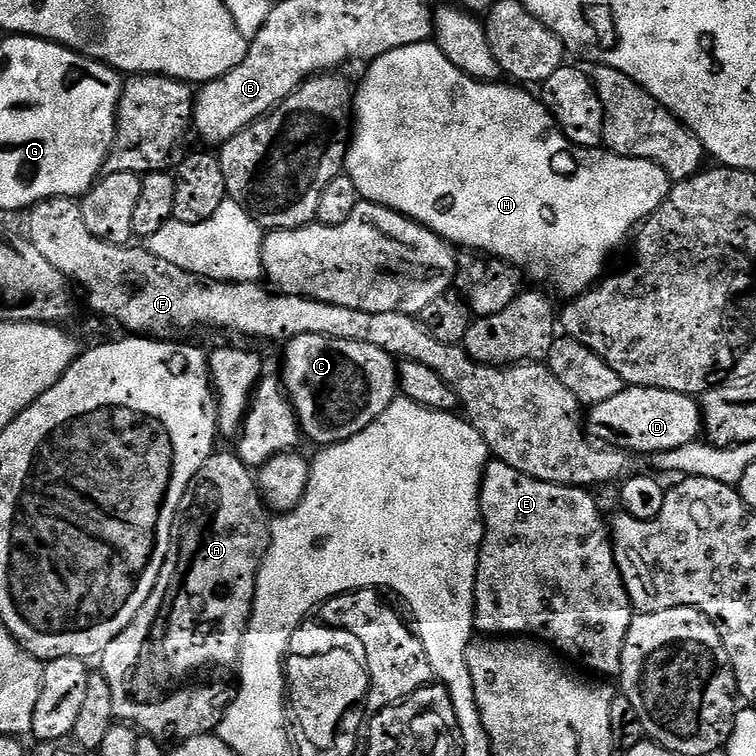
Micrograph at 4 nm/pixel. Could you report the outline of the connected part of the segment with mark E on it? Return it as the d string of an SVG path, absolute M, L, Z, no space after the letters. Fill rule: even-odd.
M495 458L489 459L488 463L484 465L484 478L480 482L480 517L484 519L484 541L480 547L480 561L476 571L475 627L479 631L481 628L484 631L481 633L484 634L523 634L528 638L539 638L541 641L555 646L565 657L573 656L574 659L581 660L592 671L589 673L599 674L604 678L616 678L620 674L622 650L626 642L626 634L632 625L634 609L616 565L615 556L611 554L596 556L596 500L588 492L591 491L584 486L551 484L542 482L538 478L530 478L526 474L514 470L514 466L506 466L506 462Z

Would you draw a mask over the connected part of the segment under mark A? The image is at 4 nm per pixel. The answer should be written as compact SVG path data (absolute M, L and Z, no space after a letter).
M213 451L210 459L202 465L196 477L190 482L186 494L182 494L182 502L178 506L172 527L170 550L166 554L166 562L158 574L158 582L154 586L150 598L146 598L142 610L138 610L138 614L132 619L130 626L126 626L126 630L122 630L122 634L118 634L118 638L114 638L106 645L98 660L106 682L110 682L110 696L114 698L116 720L127 722L139 729L141 733L155 736L161 742L169 742L168 740L183 742L193 740L195 736L207 736L215 733L216 728L222 722L225 710L234 699L234 685L238 680L244 635L248 625L252 622L256 579L260 573L260 564L264 560L264 555L268 553L270 516L266 511L264 497L260 495L257 477L254 475L253 469L241 462L235 451L220 451Z

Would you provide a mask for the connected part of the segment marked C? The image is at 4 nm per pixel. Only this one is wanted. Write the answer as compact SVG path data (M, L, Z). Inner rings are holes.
M302 334L298 338L287 341L283 345L284 348L284 372L282 371L282 383L284 391L288 394L288 399L292 402L292 409L296 412L296 421L300 423L300 431L305 437L308 436L314 443L320 444L316 446L327 446L329 444L341 444L350 438L354 438L354 434L358 434L362 430L366 430L366 426L374 423L384 411L389 408L392 403L398 399L398 364L386 350L382 350L378 346L370 346L366 342L354 342L353 340L343 340L342 338L334 338L333 336L323 336L322 334Z

